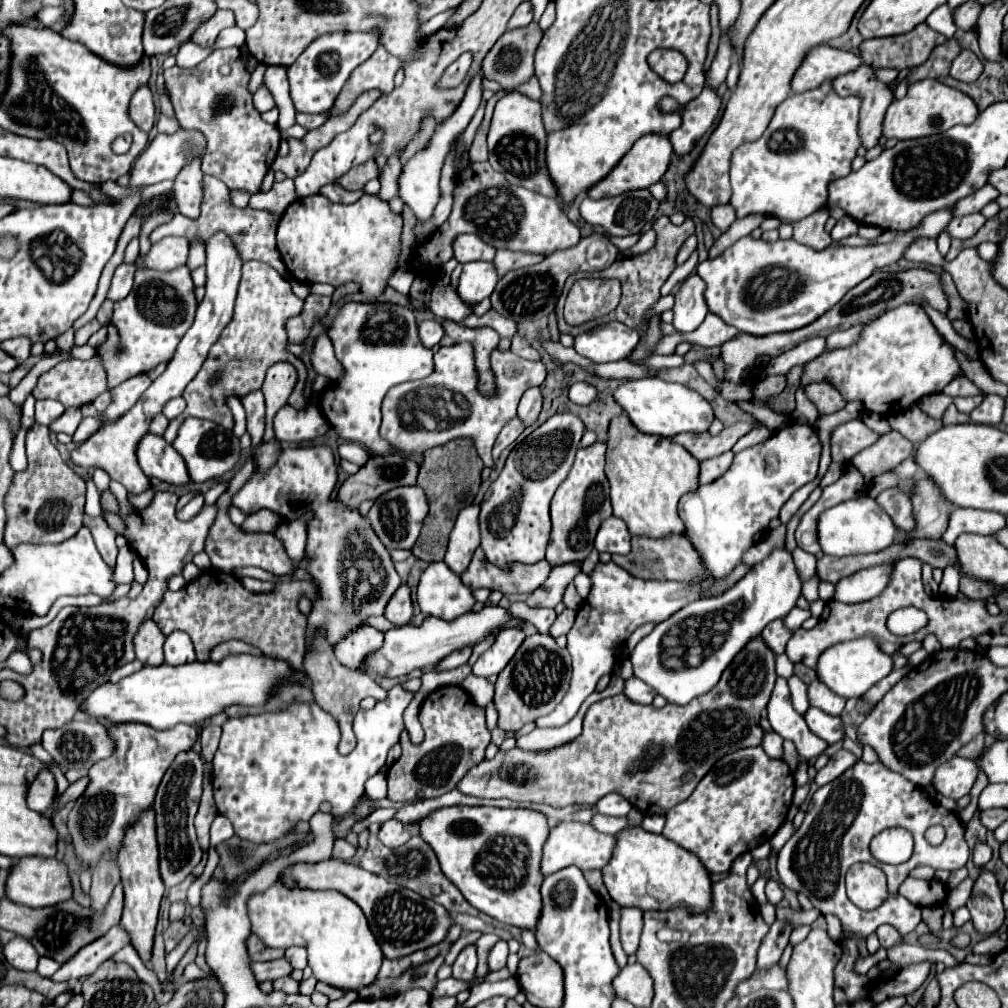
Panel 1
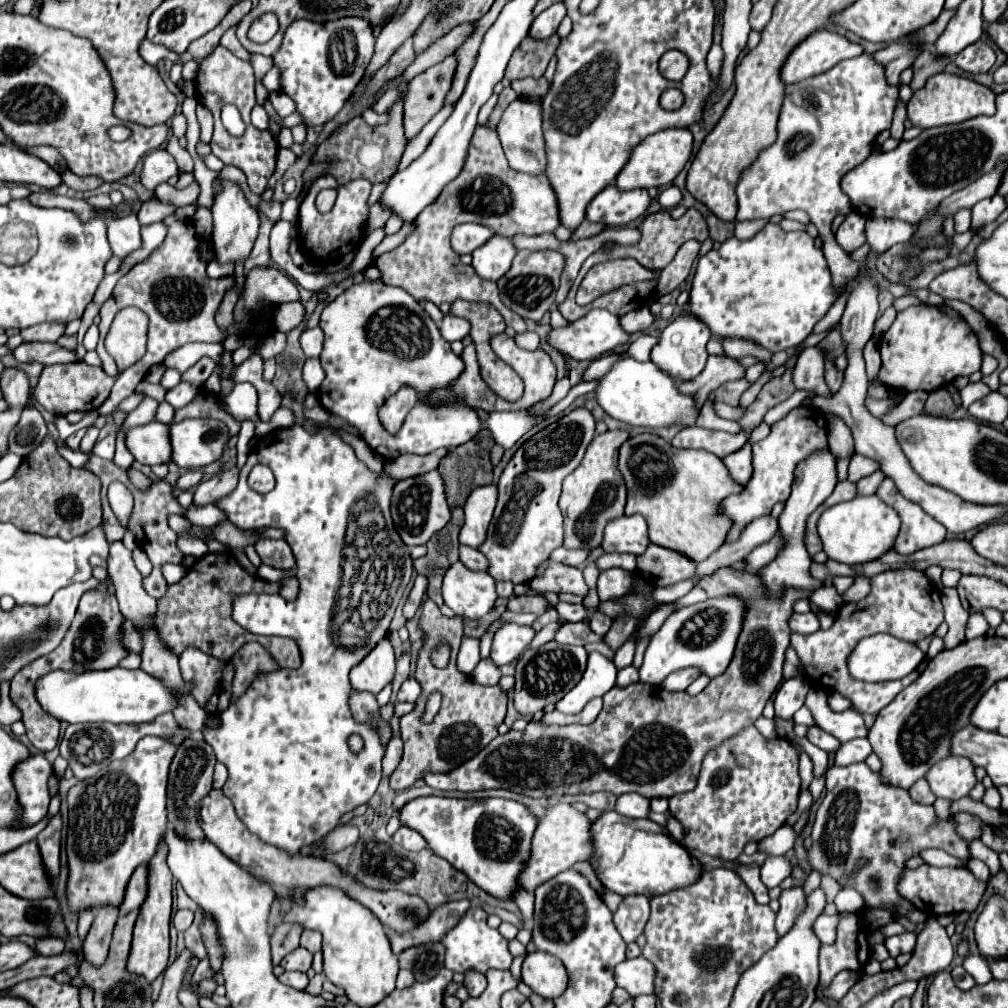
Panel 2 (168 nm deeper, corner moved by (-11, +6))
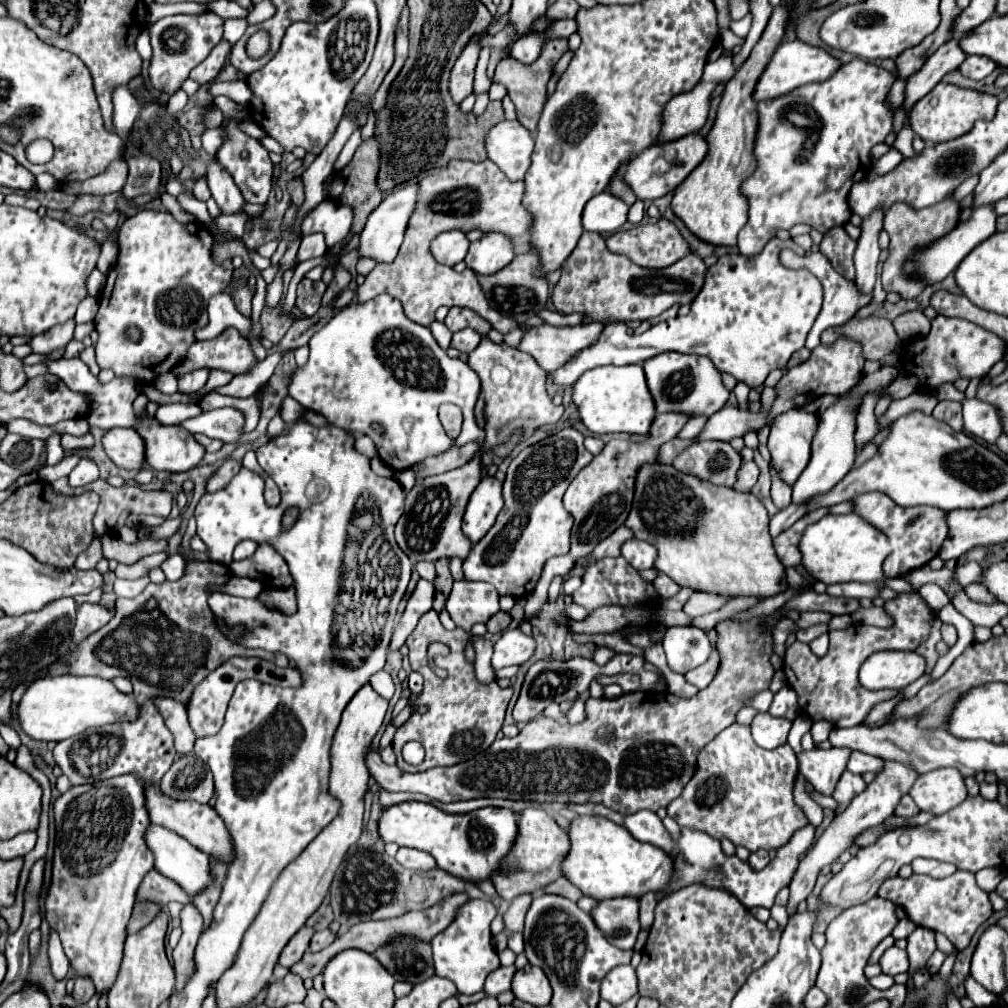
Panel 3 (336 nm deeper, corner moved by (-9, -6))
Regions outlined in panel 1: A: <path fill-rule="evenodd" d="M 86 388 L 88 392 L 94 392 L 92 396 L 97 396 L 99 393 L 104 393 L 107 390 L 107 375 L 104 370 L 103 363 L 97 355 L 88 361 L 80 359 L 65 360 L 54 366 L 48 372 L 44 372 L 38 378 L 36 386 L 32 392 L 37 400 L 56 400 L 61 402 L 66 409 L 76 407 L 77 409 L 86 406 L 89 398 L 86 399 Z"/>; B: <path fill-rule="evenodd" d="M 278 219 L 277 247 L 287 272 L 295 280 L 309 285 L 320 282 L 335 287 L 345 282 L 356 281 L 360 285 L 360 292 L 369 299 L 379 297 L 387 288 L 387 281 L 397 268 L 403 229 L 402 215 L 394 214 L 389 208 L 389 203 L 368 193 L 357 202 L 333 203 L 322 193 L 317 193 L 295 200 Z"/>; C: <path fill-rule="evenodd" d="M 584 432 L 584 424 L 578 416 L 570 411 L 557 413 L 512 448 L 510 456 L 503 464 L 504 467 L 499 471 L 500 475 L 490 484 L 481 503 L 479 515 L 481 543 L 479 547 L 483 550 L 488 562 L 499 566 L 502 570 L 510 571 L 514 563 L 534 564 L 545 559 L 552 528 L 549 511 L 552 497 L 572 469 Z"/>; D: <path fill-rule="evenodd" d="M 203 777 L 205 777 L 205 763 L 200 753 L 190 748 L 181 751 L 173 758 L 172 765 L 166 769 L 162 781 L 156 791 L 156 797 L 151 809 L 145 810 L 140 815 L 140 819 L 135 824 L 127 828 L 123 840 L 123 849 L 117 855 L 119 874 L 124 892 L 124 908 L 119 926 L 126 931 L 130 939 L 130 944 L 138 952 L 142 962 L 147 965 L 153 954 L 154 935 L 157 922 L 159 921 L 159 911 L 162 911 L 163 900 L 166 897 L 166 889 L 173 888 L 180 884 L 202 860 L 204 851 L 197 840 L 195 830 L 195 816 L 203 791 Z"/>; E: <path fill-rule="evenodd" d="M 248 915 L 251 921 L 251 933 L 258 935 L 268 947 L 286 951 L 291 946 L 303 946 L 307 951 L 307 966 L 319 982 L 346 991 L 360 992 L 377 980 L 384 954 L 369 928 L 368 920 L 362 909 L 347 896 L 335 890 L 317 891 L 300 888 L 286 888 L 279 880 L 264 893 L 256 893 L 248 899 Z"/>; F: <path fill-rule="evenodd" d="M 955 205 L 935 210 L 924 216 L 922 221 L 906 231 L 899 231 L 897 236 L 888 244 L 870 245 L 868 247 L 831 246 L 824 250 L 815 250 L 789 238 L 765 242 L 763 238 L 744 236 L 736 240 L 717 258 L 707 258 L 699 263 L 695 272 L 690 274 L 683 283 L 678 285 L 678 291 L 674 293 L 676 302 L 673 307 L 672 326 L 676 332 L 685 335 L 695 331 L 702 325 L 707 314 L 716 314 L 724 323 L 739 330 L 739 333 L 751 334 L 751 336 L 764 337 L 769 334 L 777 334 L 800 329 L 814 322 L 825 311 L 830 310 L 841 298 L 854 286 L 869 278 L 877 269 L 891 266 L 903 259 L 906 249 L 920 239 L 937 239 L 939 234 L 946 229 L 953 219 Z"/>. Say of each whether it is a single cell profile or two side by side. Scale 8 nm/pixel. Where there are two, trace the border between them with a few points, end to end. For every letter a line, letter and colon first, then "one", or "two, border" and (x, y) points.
A: one
B: one
C: one
D: two, border (152, 808), (158, 847), (159, 874), (166, 888)
E: one
F: two, border (694, 273), (704, 284), (703, 300), (709, 312)

